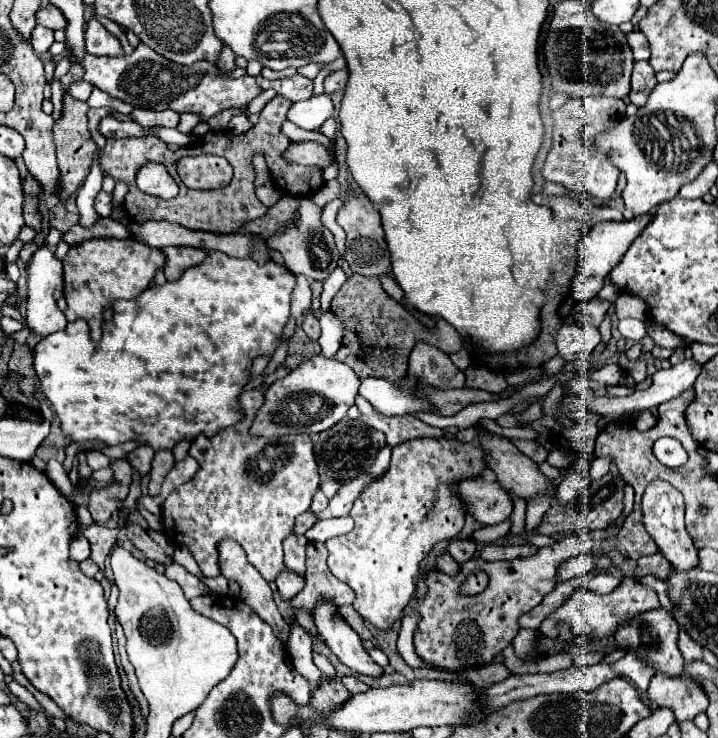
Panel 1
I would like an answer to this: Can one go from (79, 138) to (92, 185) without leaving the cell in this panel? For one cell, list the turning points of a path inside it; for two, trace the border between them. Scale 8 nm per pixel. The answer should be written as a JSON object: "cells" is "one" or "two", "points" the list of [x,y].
{"cells":"two","points":[[76,195],[83,182],[87,179],[86,177],[89,174],[93,158],[96,156]]}

